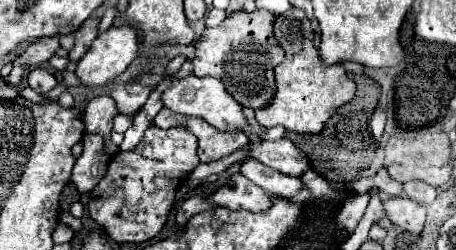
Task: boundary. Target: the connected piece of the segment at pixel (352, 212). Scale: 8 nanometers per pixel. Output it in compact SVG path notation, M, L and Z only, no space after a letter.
M361 194L361 196L349 196L343 206L341 206L341 212L339 212L339 224L341 228L345 228L349 234L355 230L357 222L361 220L367 204L369 204L369 198L371 194Z

